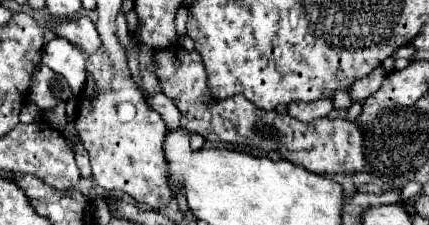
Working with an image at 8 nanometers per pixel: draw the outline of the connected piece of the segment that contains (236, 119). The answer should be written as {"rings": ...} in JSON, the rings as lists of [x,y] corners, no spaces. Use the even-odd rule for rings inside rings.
{"rings":[[[180,44],[158,50],[152,54],[154,72],[160,80],[162,92],[176,104],[180,110],[180,128],[186,132],[196,132],[206,140],[220,140],[230,144],[246,144],[256,150],[276,150],[284,160],[290,160],[296,166],[302,166],[316,174],[340,174],[340,172],[360,172],[364,166],[362,154],[362,132],[354,122],[336,118],[322,118],[314,122],[300,122],[288,114],[278,114],[276,110],[256,108],[242,94],[226,98],[222,102],[208,104],[206,72],[198,52],[188,52]]]}

